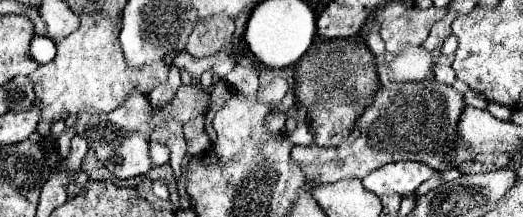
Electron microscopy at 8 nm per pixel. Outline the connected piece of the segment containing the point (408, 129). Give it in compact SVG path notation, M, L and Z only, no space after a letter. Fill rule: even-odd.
M437 81L409 83L397 93L379 89L373 105L357 121L359 137L355 141L343 143L339 147L293 147L291 161L299 163L309 185L335 183L347 177L363 179L363 175L377 167L407 159L427 163L437 171L447 171L455 167L455 157L473 155L471 149L457 141L457 123L463 107L463 95L457 93L451 85Z

